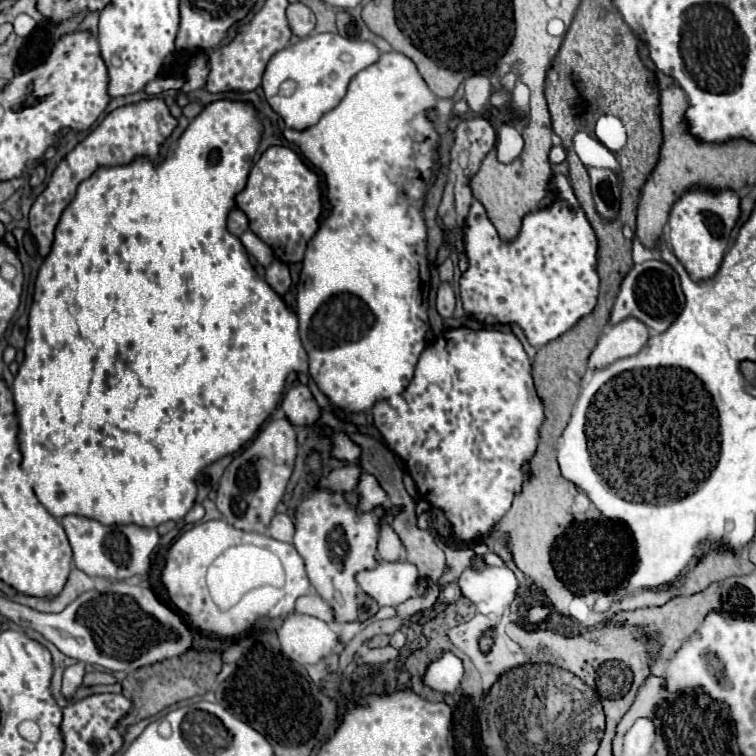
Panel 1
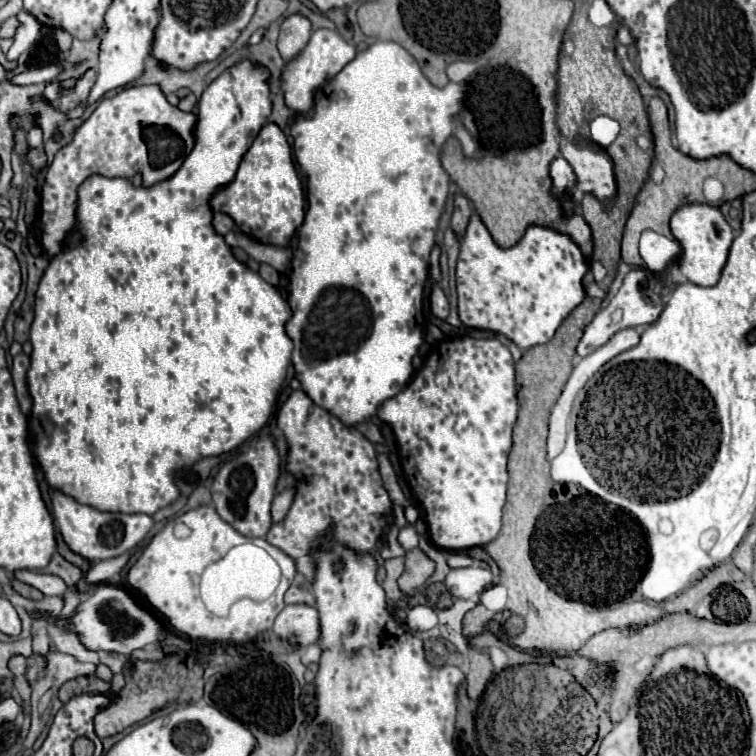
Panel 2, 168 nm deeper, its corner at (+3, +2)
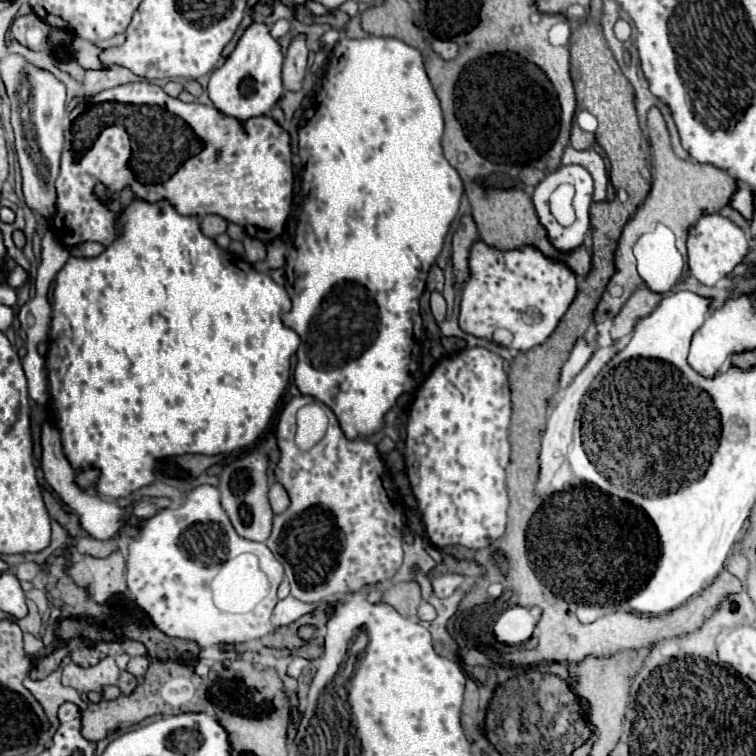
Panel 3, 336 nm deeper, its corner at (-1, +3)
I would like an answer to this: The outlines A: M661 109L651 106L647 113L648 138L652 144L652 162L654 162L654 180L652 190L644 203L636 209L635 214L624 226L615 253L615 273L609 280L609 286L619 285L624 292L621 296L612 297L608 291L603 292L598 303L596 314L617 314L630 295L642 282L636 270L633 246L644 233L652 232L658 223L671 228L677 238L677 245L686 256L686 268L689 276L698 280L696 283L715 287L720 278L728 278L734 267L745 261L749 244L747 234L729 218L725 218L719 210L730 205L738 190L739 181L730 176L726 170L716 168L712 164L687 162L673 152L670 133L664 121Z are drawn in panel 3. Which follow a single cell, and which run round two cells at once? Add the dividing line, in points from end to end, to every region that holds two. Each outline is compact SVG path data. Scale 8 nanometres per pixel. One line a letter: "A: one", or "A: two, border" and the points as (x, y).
A: two, border (718, 213), (704, 213), (687, 230), (684, 244), (686, 255)

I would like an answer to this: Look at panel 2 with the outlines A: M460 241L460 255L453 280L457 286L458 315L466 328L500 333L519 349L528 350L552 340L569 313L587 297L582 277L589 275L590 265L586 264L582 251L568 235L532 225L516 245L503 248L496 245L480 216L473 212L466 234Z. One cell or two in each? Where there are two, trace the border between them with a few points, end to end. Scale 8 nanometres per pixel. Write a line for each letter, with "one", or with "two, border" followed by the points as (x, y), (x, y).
A: one

